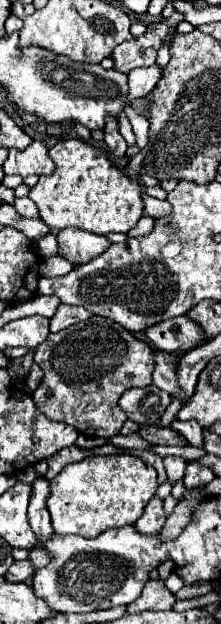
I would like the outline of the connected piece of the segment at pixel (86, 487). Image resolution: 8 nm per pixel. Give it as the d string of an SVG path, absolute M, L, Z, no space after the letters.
M128 454L112 456L88 456L80 462L68 464L56 478L50 480L52 496L48 498L48 510L56 534L80 534L84 538L96 538L108 528L134 524L144 506L156 494L158 480L156 470L140 458Z

